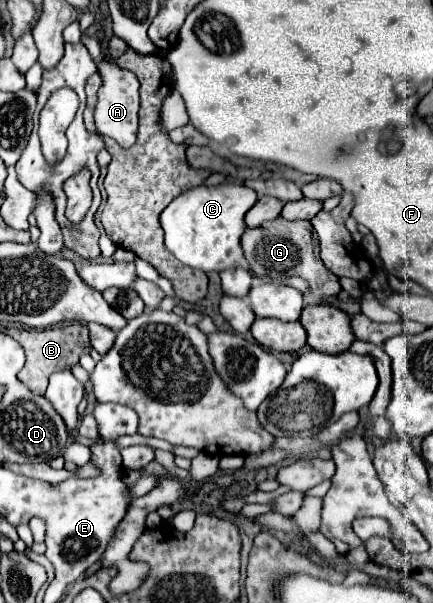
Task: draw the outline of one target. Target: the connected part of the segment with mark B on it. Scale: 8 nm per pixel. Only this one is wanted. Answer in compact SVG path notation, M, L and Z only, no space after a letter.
M72 323L72 325L62 325L62 327L50 327L50 329L16 329L16 341L24 347L26 351L26 365L18 373L18 379L28 385L36 395L44 395L48 377L54 371L64 371L66 367L70 369L74 363L78 363L78 357L86 349L80 347L80 343L88 343L88 329L82 323Z

